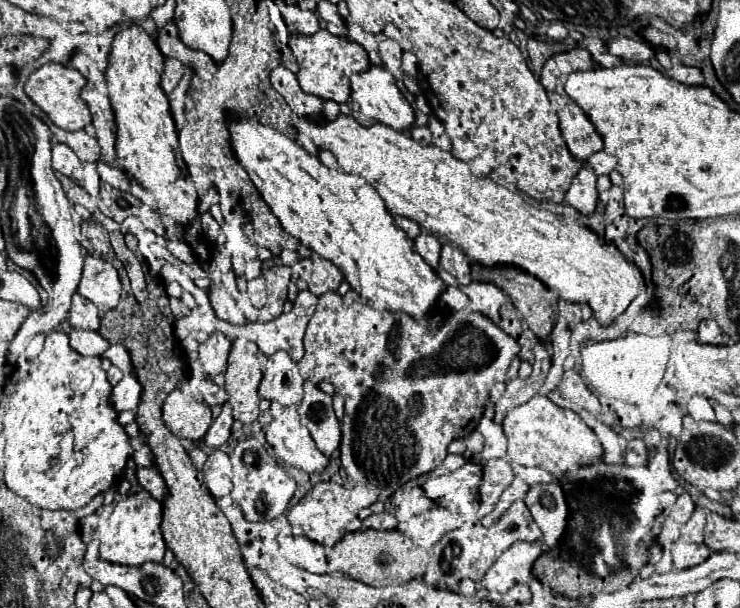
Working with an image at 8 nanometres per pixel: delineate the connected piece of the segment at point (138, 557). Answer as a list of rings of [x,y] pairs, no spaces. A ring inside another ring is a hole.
[[[138,492],[122,498],[112,512],[102,518],[96,538],[100,540],[100,558],[114,562],[114,564],[126,564],[126,566],[140,566],[144,562],[162,562],[166,546],[160,534],[160,512],[162,506],[158,500],[154,500],[148,492]]]

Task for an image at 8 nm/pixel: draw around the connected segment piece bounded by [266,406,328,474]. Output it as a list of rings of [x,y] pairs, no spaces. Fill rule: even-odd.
[[[294,406],[282,408],[282,414],[270,422],[270,426],[266,428],[266,442],[274,448],[280,462],[304,472],[318,474],[328,464],[328,456],[324,456],[316,448]]]

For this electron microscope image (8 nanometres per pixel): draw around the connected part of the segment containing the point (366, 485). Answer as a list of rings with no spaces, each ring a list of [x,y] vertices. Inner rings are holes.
[[[348,290],[342,296],[336,292],[326,292],[318,298],[318,308],[310,318],[304,336],[306,354],[298,362],[298,368],[302,376],[310,378],[312,382],[330,382],[342,396],[346,410],[342,418],[344,440],[340,444],[342,464],[356,464],[360,484],[346,488],[336,483],[318,482],[312,486],[312,490],[288,510],[288,522],[294,536],[306,536],[324,546],[334,546],[342,538],[342,532],[358,530],[362,522],[358,518],[360,508],[372,506],[376,500],[386,500],[390,492],[394,494],[394,490],[408,480],[414,480],[418,474],[440,466],[454,436],[464,434],[466,424],[476,422],[476,418],[482,416],[490,388],[506,380],[508,366],[520,352],[518,342],[490,318],[474,312],[472,308],[458,312],[450,308],[438,310],[442,314],[438,322],[418,324],[404,312],[368,308],[356,290]],[[360,454],[364,454],[364,460],[370,460],[370,464],[376,464],[376,472],[364,472]]]

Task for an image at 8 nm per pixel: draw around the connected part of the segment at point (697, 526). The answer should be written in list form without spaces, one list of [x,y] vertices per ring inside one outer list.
[[[696,506],[694,516],[682,526],[680,540],[684,542],[702,542],[704,540],[704,524],[706,524],[706,510],[702,506]]]

